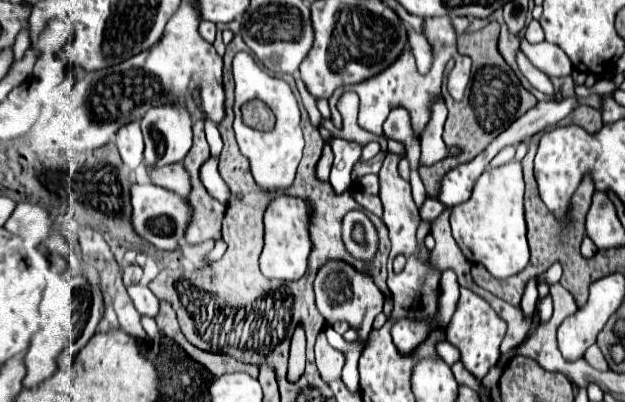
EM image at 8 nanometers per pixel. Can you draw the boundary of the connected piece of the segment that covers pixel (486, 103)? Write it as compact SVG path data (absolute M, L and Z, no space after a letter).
M490 22L488 26L484 26L482 30L478 30L474 34L458 36L458 54L468 54L472 58L472 84L462 102L454 102L446 90L442 90L442 96L448 106L448 120L444 126L444 142L450 148L452 146L460 148L462 152L458 156L448 156L432 166L420 164L418 174L428 190L428 196L432 196L432 198L438 196L440 182L448 170L478 156L482 150L486 150L486 146L502 130L506 130L506 126L510 122L514 122L514 118L522 116L526 110L530 110L530 106L536 104L536 98L520 84L514 70L502 58L502 54L498 50L498 32L500 32L498 22Z

